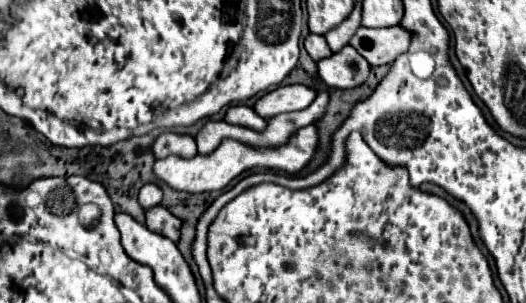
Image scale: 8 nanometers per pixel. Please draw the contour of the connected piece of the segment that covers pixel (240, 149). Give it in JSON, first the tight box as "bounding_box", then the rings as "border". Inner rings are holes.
{"bounding_box":[154,126,318,194],"border":[[[304,126],[304,128],[296,130],[292,134],[292,138],[284,146],[278,146],[278,148],[250,148],[242,142],[226,138],[210,154],[198,154],[194,158],[168,156],[168,158],[156,160],[154,174],[174,190],[192,192],[192,194],[212,192],[212,190],[222,190],[232,178],[236,178],[244,170],[252,170],[252,168],[270,168],[270,170],[282,170],[288,174],[296,174],[310,162],[310,158],[316,152],[316,144],[318,144],[318,132],[314,126]]]}

